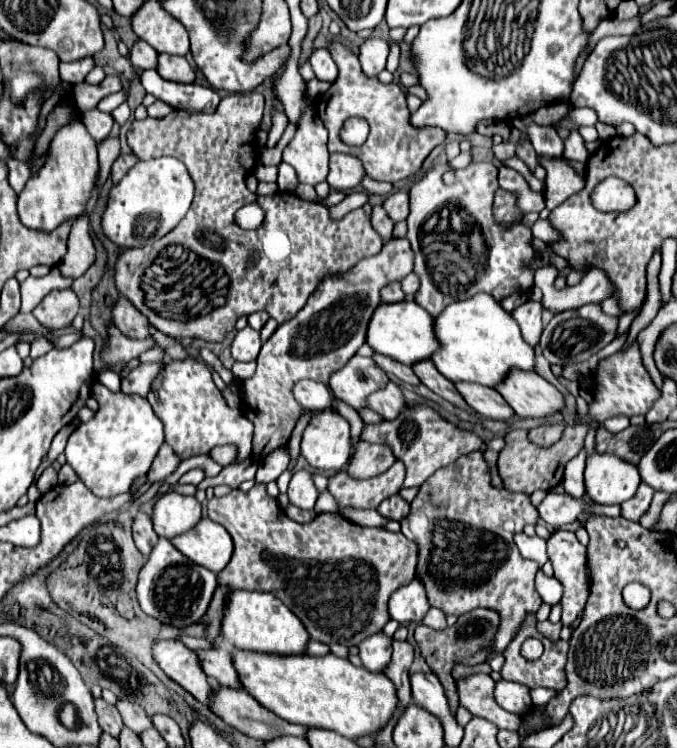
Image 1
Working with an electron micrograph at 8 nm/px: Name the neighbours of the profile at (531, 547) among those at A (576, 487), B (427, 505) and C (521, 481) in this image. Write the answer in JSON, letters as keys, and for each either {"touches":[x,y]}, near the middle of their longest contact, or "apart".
{"A":"apart","B":{"touches":[520,552]},"C":"apart"}

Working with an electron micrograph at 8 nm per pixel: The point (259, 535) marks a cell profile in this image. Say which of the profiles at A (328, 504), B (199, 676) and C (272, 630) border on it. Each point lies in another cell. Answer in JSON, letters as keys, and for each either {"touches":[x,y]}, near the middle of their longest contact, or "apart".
{"A":{"touches":[328,512]},"B":"apart","C":{"touches":[280,601]}}

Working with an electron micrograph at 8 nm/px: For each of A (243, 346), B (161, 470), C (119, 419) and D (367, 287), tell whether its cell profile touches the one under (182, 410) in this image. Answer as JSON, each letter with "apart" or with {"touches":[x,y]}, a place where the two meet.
{"A":"apart","B":{"touches":[172,449]},"C":{"touches":[161,422]},"D":{"touches":[252,430]}}

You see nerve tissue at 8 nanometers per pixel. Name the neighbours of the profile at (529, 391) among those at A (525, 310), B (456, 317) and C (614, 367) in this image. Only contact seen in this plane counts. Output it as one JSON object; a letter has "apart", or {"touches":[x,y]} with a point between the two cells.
{"A":"apart","B":{"touches":[509,371]},"C":"apart"}

